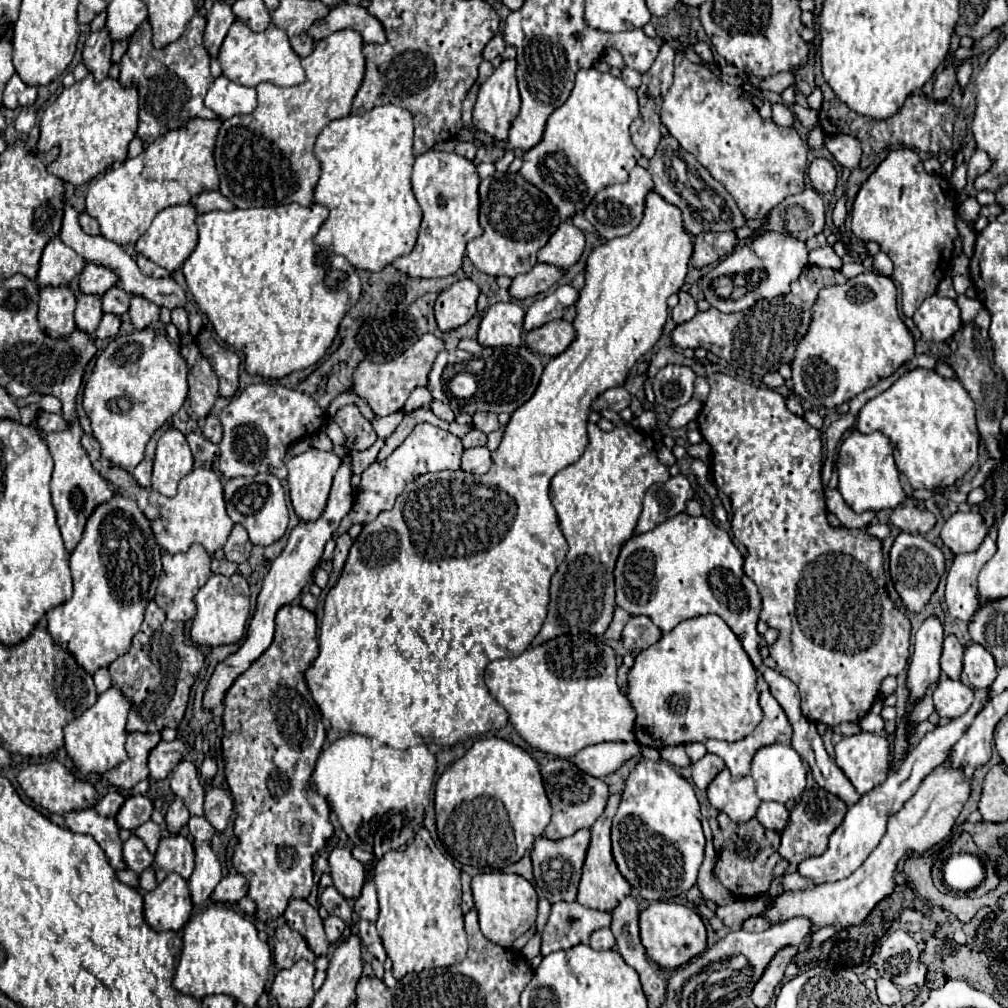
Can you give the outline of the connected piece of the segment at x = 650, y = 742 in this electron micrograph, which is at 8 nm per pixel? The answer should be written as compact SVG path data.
M707 614L683 620L669 634L663 634L663 638L657 644L643 650L635 658L633 668L629 670L629 690L625 696L629 698L631 706L637 712L635 720L637 742L641 746L665 748L687 742L705 742L709 738L735 742L749 736L763 718L763 712L757 704L755 680L757 672L749 656L745 654L737 636L719 616Z

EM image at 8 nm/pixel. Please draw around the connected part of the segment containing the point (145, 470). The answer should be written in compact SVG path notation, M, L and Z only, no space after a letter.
M165 422L165 424L163 424L163 426L151 436L151 440L149 440L149 444L147 444L147 450L145 450L145 458L143 458L143 462L133 470L133 476L135 476L137 484L143 486L143 488L149 488L149 486L151 486L151 470L153 470L155 446L157 446L157 440L159 440L169 428L171 428L171 424Z

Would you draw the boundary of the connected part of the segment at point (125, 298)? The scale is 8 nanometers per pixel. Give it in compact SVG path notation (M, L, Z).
M113 286L111 290L107 290L103 294L103 312L111 312L111 314L117 314L121 316L123 312L129 310L129 294L117 286Z

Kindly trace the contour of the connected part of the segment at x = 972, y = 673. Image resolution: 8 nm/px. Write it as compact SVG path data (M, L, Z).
M973 642L965 648L963 674L975 688L987 688L997 678L997 664L981 644Z

